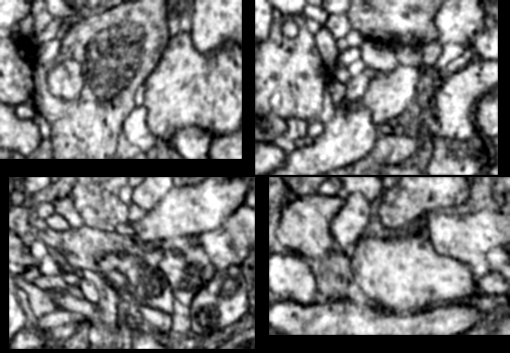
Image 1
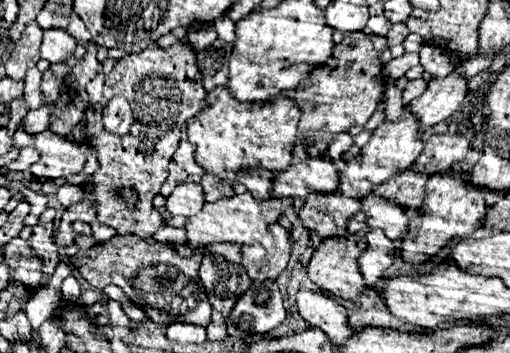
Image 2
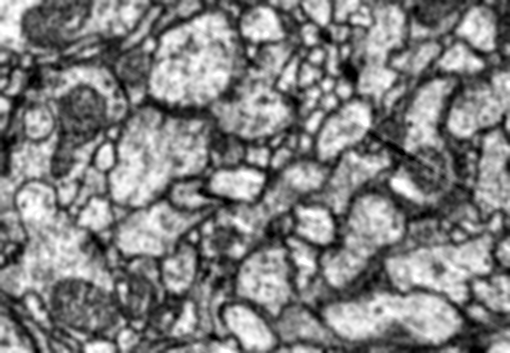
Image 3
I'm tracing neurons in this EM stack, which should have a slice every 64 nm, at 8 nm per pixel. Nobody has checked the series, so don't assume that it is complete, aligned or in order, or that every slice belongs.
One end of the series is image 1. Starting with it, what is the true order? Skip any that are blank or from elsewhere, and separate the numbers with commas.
1, 2, 3

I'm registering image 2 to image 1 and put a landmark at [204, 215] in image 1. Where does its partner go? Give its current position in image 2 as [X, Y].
[239, 224]

